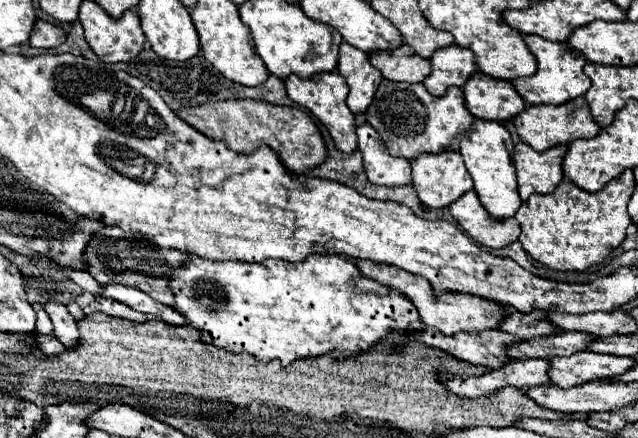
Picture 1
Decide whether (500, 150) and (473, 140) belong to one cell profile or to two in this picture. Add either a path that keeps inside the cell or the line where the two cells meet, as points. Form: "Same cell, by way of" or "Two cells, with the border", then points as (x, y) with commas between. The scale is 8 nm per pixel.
Same cell, by way of (484, 138)

